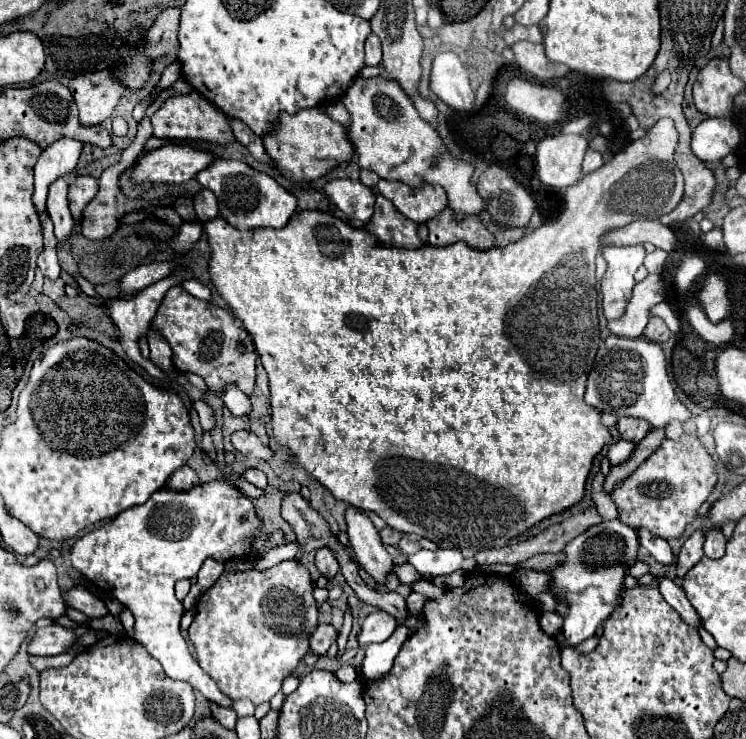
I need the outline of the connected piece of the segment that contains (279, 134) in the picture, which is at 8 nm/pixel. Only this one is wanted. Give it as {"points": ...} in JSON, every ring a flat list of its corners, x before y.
{"points":[[312,107,300,109,300,113,294,113,292,117,284,117,284,121,280,121,280,129,276,129,276,133,268,133,268,137,262,137,262,141,266,153,278,163,282,175,292,181,312,181,326,175,332,167,352,159,354,149,344,131,346,129,332,121,322,107]]}

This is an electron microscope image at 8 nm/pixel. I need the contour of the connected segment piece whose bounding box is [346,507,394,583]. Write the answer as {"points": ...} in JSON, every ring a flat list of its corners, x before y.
{"points":[[354,507,346,509,346,523,348,523,350,545,356,553,358,565,370,577,374,577,376,583,386,583,386,577,390,575,394,561,386,551,380,533,372,525,372,521,362,513,358,513]]}

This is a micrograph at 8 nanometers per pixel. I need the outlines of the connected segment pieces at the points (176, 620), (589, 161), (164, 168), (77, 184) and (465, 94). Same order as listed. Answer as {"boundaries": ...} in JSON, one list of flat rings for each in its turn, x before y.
{"boundaries":[[[210,481,204,485,198,485,190,491,168,491,160,489,156,491,144,505,136,505,132,509,126,509,118,517,114,517,110,523,86,533,80,537,72,547,72,565,102,593,108,597,118,599,126,609,132,611,136,623,134,623,134,639,146,647,146,651,158,659,166,671,168,677,180,679,190,683,194,689,198,689,206,699,222,705,232,707,232,699,224,697,216,683,200,669,200,665,190,655,186,641,180,635,180,619,184,615,183,604,175,596,175,583,178,579,188,579,198,573,204,559,230,559,238,557,250,551,250,539,258,531,260,521,254,515,252,501,244,497,230,481]],[[588,149,586,151,586,157,584,157,584,163,582,163,582,173,592,173,594,169,598,169,600,165,604,165,604,159,602,159,602,153,594,151,594,149]],[[168,143,142,157,132,171,132,179,136,183,184,183,196,177,196,173,200,173,200,169,206,169,212,161,212,153,194,149,190,145]],[[76,177,68,189,70,211,74,215,76,225,82,225,82,211,98,193,98,181,94,177]],[[438,53,434,57,430,89,456,111,474,109,474,91,470,87,468,71,454,53]]]}

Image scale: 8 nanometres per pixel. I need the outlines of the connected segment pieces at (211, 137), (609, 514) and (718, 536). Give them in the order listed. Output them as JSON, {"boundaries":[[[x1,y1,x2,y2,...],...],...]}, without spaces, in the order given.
{"boundaries":[[[196,91,190,95,170,97,152,115,152,127,154,127,154,137,158,137,158,139,206,139,206,141,214,141,214,143,236,141,234,133,226,121,226,115,220,113,220,109,216,109,216,105,206,101]],[[598,473,598,475,594,477,594,481,592,481,592,499,594,499,596,509,598,509,598,513,600,513,602,519,606,519,606,521,608,521,608,519,616,519,616,517,618,517,616,505,614,505,614,501,610,499,610,495,606,495,606,493,602,491,602,481,604,481,604,475]],[[720,529,706,531,706,539,704,539,704,555,706,557,720,559,724,555,724,547,726,547,726,537,722,535]]]}

